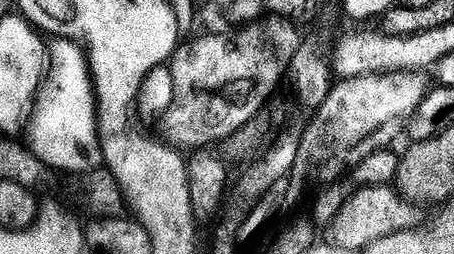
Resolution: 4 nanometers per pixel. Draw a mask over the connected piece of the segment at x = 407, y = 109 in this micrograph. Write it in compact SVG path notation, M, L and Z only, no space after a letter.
M424 71L367 73L365 76L338 79L330 87L329 96L316 109L313 125L305 129L292 175L288 177L289 192L297 196L305 184L320 180L336 181L348 173L359 161L375 154L380 148L390 147L403 128L397 123L412 120L415 110L429 95L431 80Z

